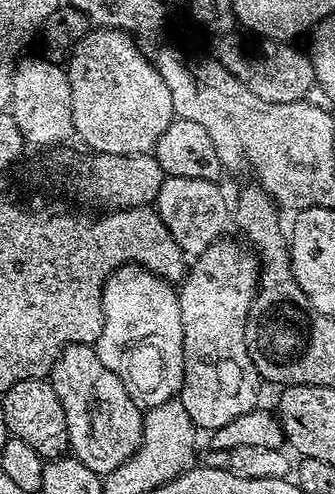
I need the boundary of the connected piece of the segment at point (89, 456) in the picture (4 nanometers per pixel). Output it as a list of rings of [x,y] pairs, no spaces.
[[[72,343],[64,347],[52,366],[50,382],[66,413],[71,454],[82,461],[86,469],[103,477],[118,469],[118,465],[125,463],[139,449],[144,436],[141,408],[130,401],[130,393],[122,381],[102,365],[95,346]]]

